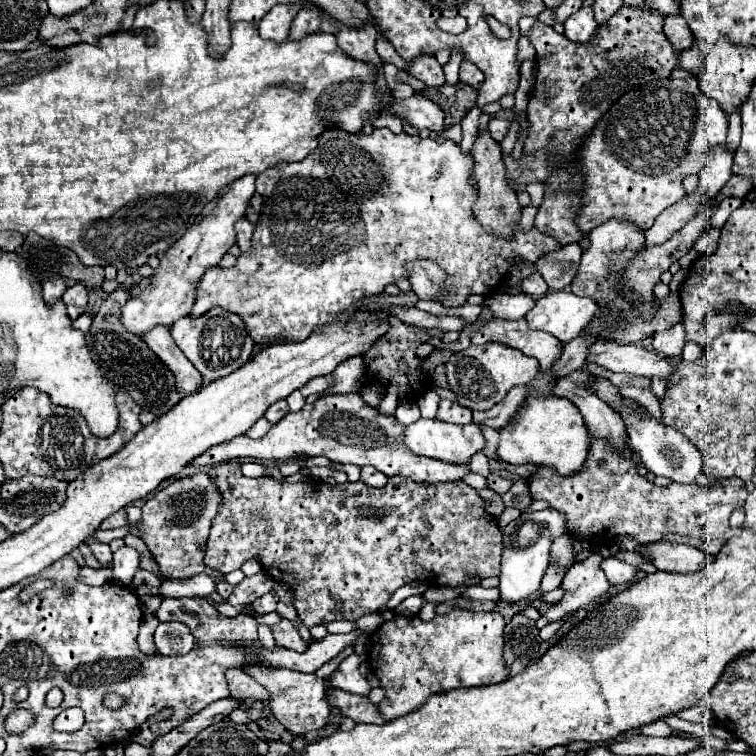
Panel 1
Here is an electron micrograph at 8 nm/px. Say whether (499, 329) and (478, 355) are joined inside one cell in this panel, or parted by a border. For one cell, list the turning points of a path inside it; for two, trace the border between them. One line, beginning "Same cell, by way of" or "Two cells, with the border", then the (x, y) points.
Two cells, with the border (472, 343), (480, 345), (481, 343), (494, 341), (517, 348), (520, 352), (536, 358), (539, 364), (539, 373)

